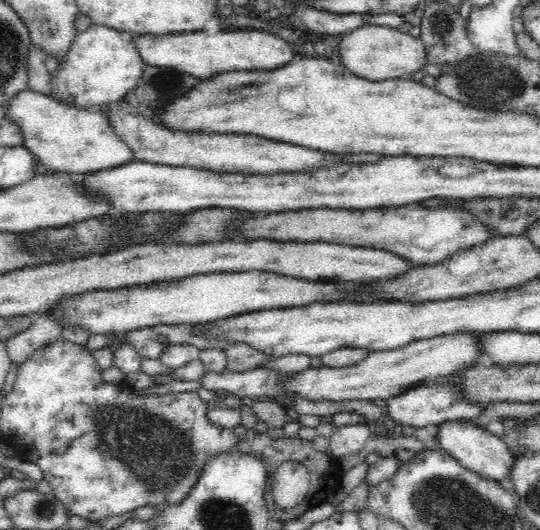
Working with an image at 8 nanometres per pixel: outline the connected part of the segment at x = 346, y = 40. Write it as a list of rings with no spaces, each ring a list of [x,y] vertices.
[[[363,25],[351,32],[343,33],[338,43],[340,62],[353,74],[370,81],[379,82],[390,78],[409,79],[415,70],[427,64],[425,47],[421,39],[405,34],[398,28]]]

